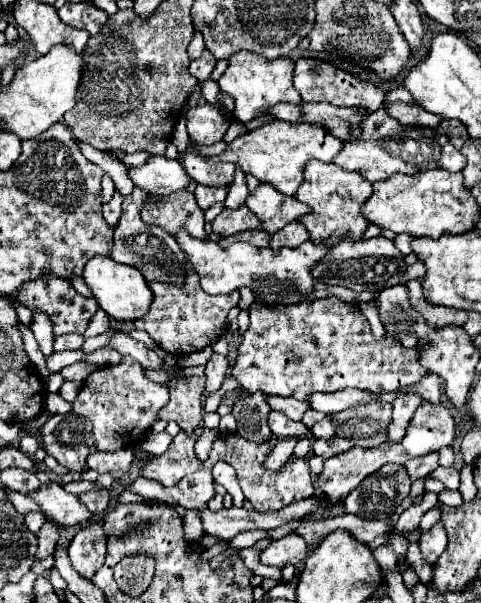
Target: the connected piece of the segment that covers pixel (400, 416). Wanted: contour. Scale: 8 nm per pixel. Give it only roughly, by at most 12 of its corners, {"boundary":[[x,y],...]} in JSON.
{"boundary":[[402,393],[392,401],[386,431],[390,443],[404,437],[422,397]]}

